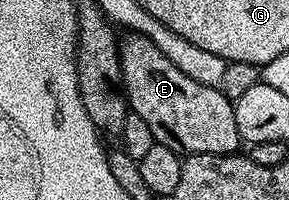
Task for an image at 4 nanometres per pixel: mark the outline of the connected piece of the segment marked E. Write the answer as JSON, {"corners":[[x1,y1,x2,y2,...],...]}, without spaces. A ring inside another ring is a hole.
{"corners":[[134,33,126,34,125,37,122,38,118,50,120,66,123,67,122,88,125,90,130,112,143,119,151,130,154,142,186,156,197,153,228,157,236,154,240,150,237,148,242,148,243,142,239,135,239,127,235,127,233,101,228,95,218,86,198,83,180,71,149,37]]}

